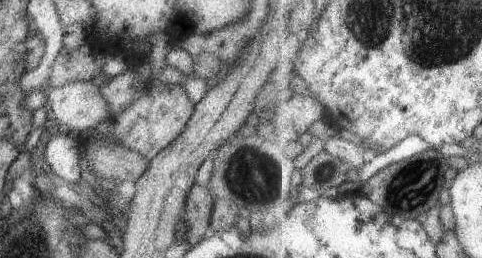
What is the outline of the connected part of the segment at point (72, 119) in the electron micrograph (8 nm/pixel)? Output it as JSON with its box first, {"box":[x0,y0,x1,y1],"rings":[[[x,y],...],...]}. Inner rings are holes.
{"box":[47,81,111,135],"rings":[[[92,81],[52,88],[47,107],[58,128],[77,135],[92,132],[102,121],[111,119],[106,100]]]}

